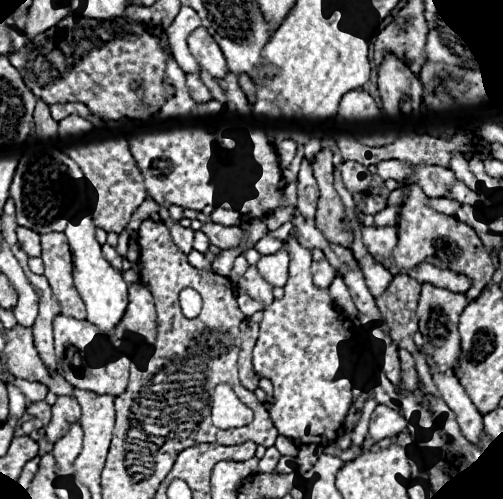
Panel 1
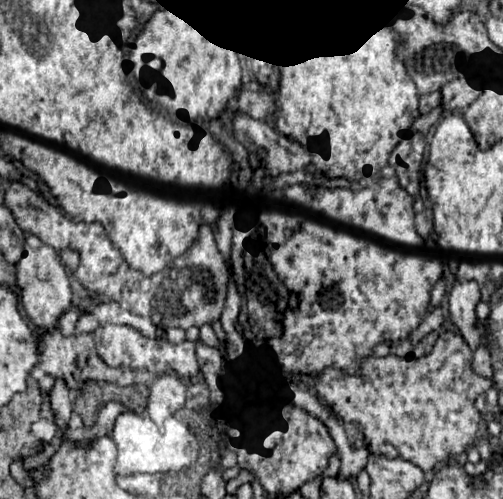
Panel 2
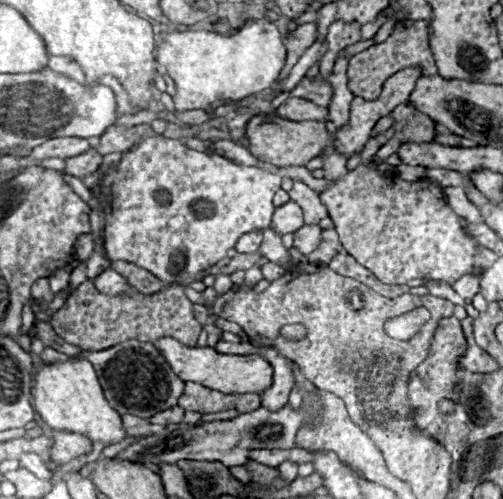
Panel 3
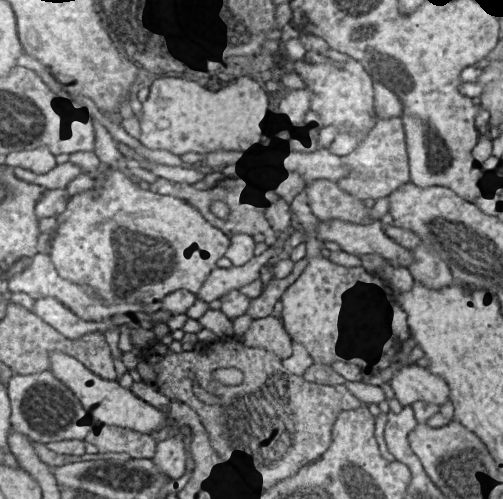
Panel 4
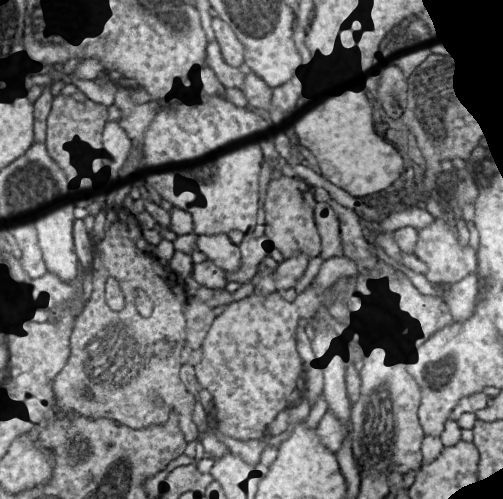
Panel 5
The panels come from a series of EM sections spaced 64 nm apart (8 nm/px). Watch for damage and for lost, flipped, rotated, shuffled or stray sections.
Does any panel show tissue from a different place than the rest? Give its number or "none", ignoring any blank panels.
2

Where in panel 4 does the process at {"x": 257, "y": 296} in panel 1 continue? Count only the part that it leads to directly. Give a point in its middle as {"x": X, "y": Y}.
{"x": 234, "y": 304}

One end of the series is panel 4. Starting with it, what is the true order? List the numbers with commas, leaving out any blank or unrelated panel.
4, 5, 3, 1

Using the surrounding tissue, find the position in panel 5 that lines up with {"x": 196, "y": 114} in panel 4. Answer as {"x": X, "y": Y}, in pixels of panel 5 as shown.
{"x": 343, "y": 130}

